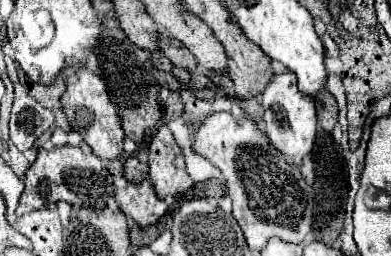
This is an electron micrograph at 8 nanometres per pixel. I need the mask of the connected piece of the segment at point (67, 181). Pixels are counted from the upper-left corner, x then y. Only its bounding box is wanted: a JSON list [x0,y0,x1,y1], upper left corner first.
[16,144,114,214]

